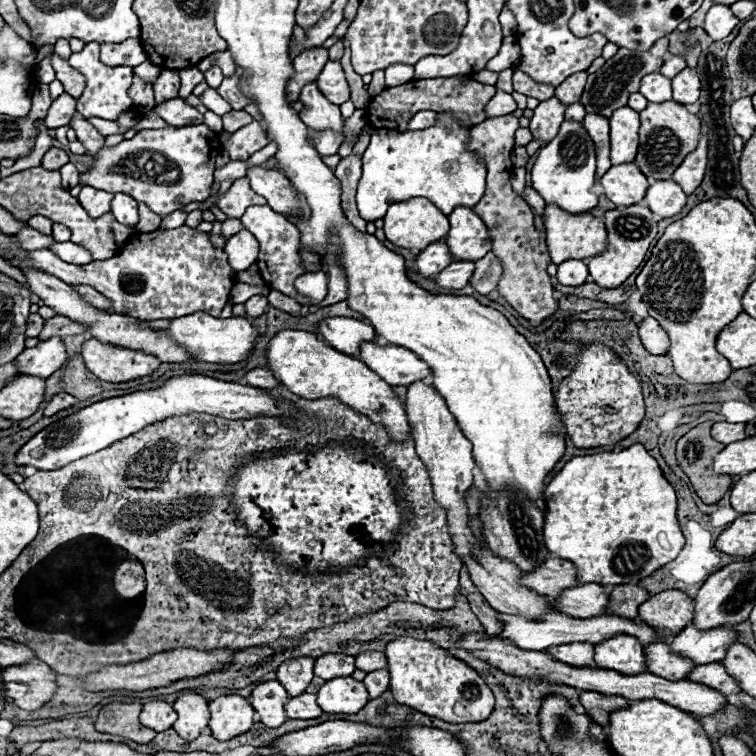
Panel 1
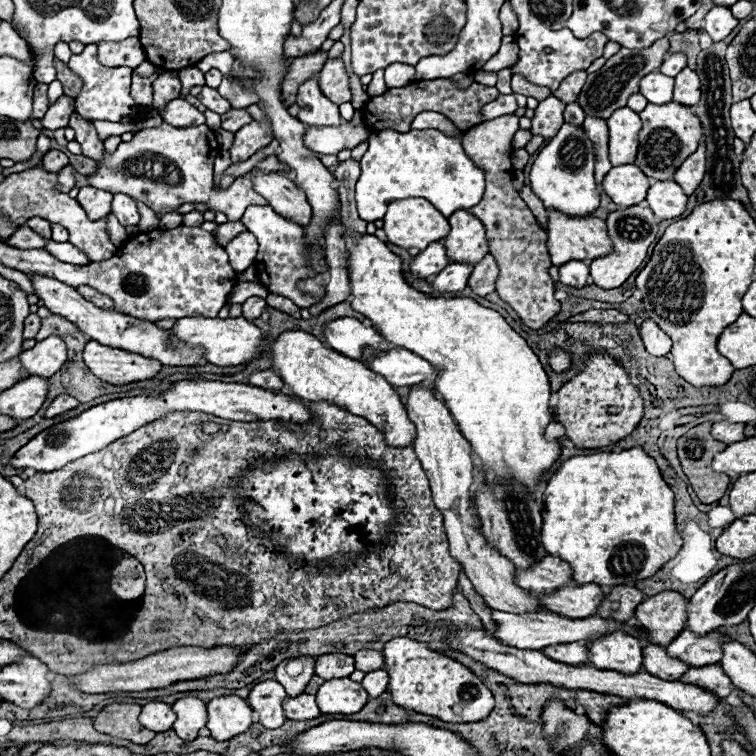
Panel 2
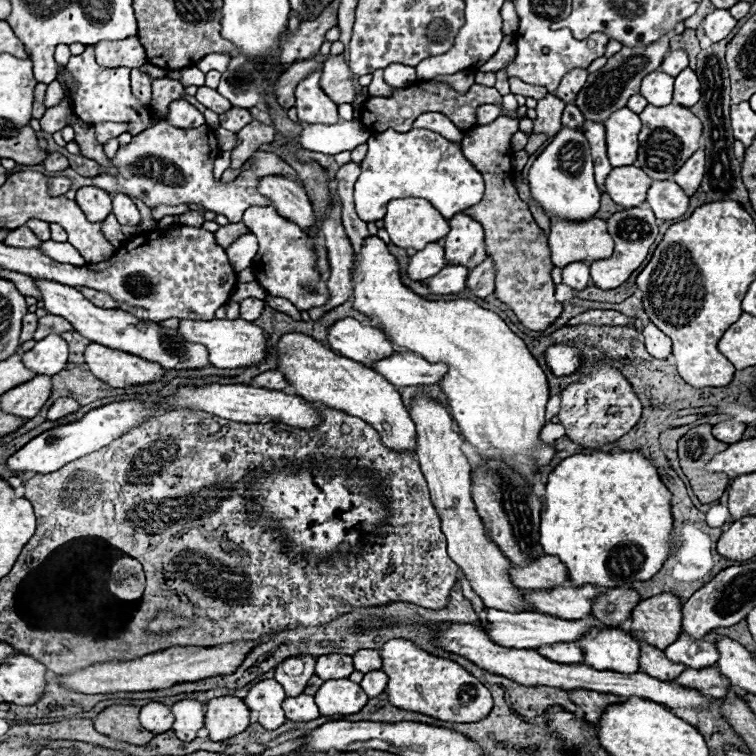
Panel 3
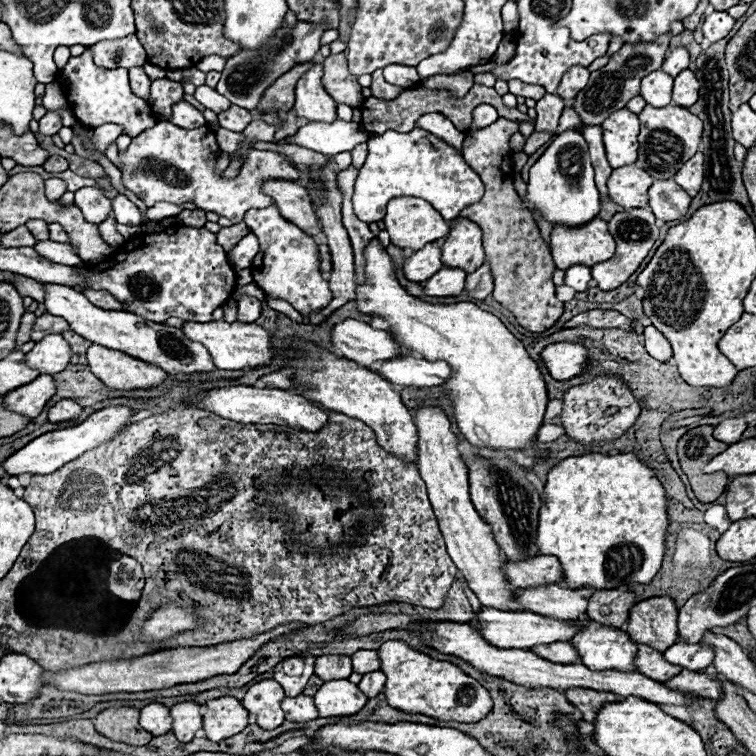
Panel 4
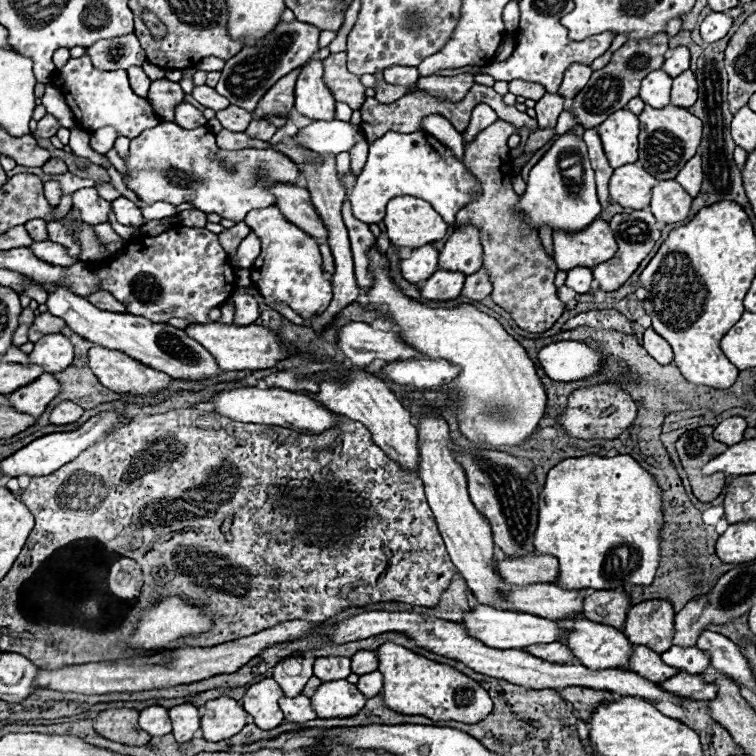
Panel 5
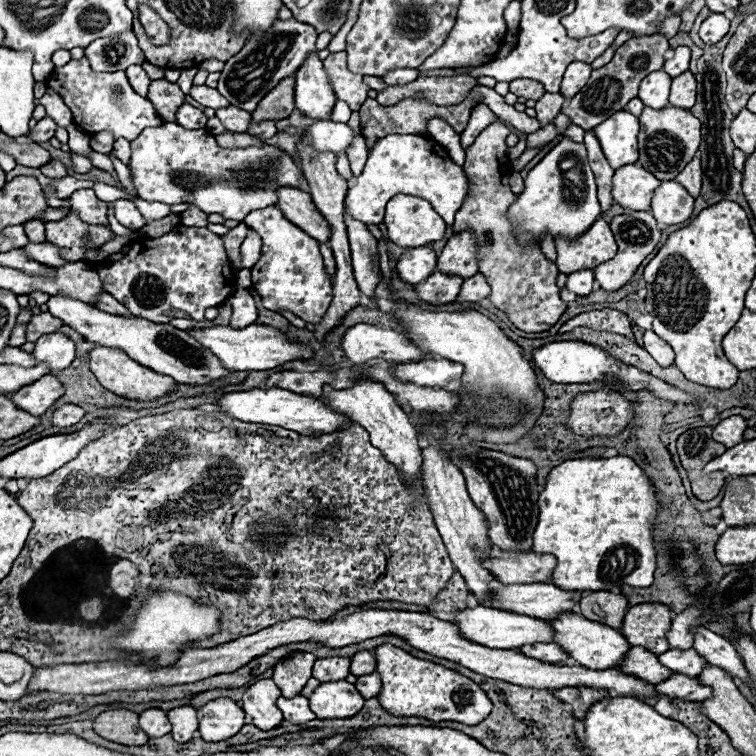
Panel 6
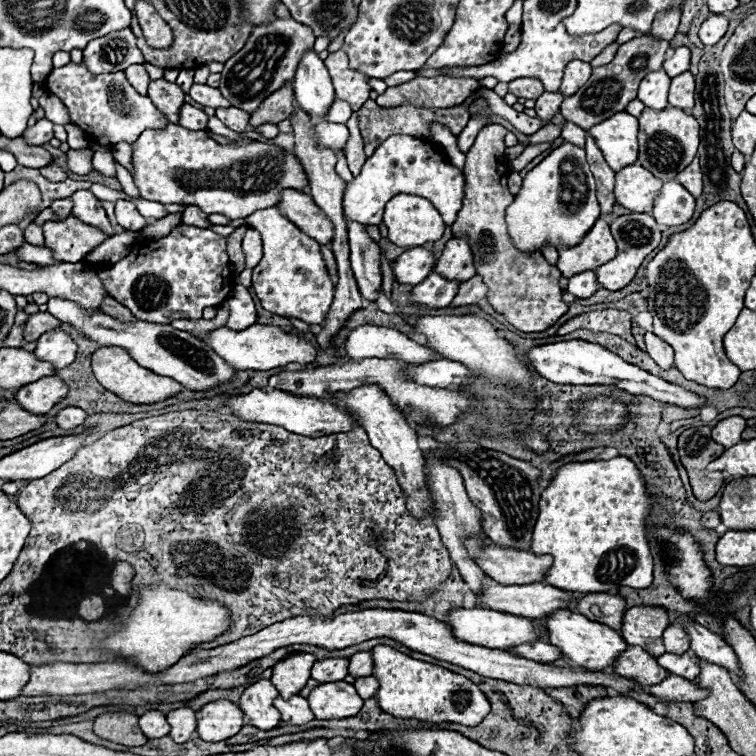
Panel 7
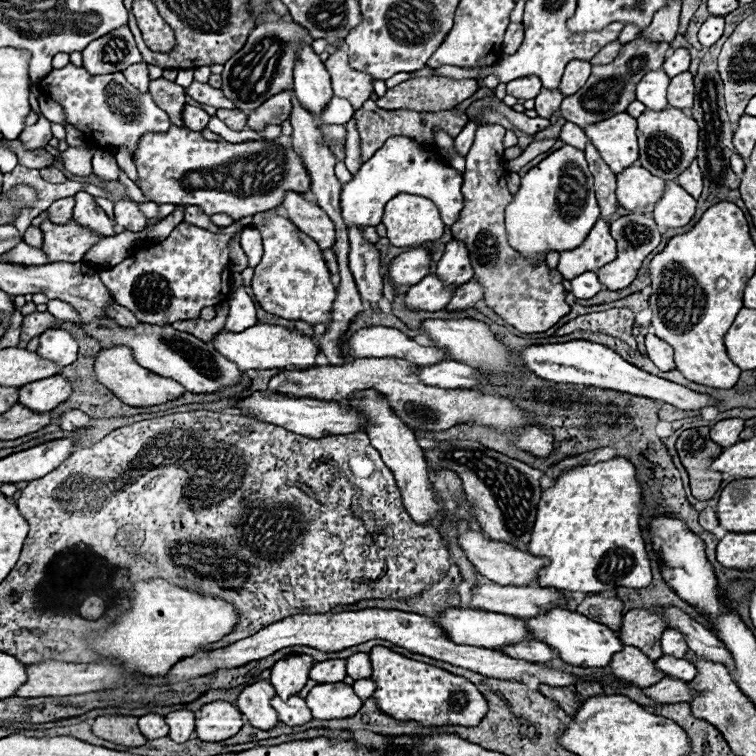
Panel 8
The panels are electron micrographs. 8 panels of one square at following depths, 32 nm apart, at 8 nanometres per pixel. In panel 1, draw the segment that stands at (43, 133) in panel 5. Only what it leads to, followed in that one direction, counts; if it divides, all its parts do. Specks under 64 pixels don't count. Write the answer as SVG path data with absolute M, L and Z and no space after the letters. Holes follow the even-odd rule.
M62 94L52 102L52 106L50 106L50 110L48 110L46 118L44 118L44 126L48 130L68 126L74 112L76 112L76 100L72 96L68 96L68 94Z

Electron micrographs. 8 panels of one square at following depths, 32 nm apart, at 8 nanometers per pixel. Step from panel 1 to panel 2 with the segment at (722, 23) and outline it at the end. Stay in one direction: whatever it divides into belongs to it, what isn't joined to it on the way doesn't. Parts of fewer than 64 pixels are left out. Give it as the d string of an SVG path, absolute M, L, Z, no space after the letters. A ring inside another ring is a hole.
M714 6L708 14L706 14L706 18L704 18L704 22L702 22L702 30L714 40L714 42L720 42L722 38L726 38L730 32L732 32L732 28L738 24L738 20L732 16L732 12L728 10L728 8L724 8L724 6Z

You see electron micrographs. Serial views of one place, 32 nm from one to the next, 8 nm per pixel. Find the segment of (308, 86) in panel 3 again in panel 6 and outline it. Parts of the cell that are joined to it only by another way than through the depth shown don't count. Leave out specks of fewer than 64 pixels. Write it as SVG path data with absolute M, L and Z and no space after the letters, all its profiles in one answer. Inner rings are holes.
M312 52L296 70L296 108L310 118L328 120L332 102L336 102L336 96L328 82L328 74L318 54Z

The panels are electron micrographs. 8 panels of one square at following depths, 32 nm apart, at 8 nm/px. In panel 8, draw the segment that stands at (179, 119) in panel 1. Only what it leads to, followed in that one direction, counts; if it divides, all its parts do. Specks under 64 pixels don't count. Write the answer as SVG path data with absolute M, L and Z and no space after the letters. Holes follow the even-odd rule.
M186 104L182 118L184 118L184 126L186 126L186 128L200 132L200 130L204 130L204 128L208 126L208 122L210 122L210 118L212 118L212 116L210 116L210 114L206 114L202 108L188 106L188 104Z

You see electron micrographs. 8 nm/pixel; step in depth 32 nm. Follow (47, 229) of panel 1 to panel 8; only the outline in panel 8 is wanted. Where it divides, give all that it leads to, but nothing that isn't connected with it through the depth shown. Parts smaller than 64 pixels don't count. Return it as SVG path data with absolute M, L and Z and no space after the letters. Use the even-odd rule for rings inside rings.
M30 226L30 228L26 230L26 234L24 234L24 242L26 242L28 246L32 246L32 248L40 248L40 246L42 246L42 234L40 234L40 230L34 228L34 226Z

